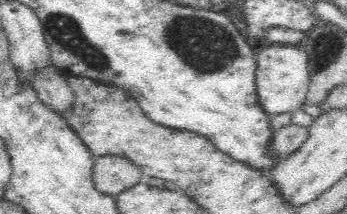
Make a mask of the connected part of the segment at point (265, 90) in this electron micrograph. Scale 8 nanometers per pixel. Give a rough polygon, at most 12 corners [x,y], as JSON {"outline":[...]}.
{"outline":[[299,45],[256,50],[255,84],[268,116],[298,111],[311,79]]}

